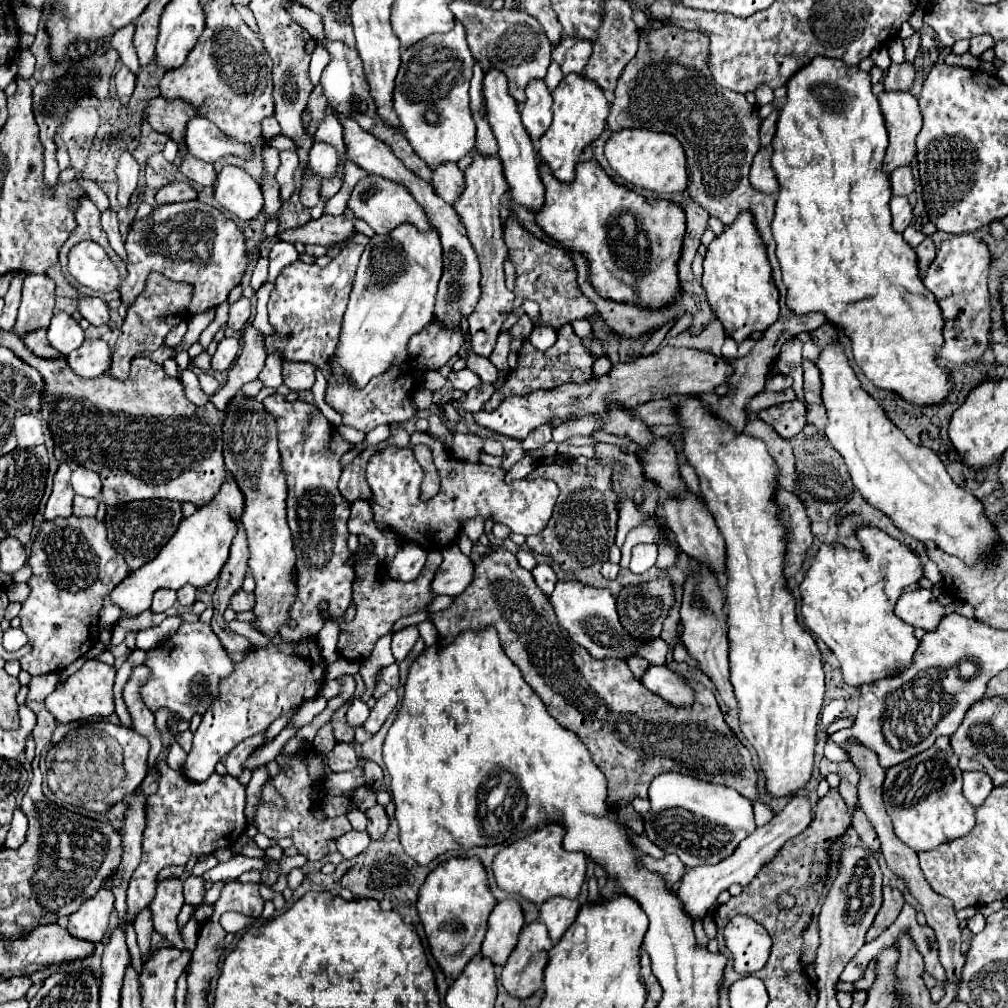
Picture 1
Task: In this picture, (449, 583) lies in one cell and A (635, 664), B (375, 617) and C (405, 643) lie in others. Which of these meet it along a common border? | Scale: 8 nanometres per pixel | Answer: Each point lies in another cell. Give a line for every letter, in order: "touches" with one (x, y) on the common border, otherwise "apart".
A: apart
B: touches (435, 574)
C: apart

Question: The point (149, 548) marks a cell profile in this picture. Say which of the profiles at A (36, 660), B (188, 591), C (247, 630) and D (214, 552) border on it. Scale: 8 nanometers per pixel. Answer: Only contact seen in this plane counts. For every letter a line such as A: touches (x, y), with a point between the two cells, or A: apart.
A: touches (115, 547)
B: apart
C: apart
D: touches (159, 549)

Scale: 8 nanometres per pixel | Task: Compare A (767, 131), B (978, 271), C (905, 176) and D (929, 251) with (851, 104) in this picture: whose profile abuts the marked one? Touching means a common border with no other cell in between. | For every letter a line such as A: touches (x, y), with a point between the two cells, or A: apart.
A: touches (775, 126)
B: touches (940, 313)
C: touches (890, 185)
D: touches (916, 263)

